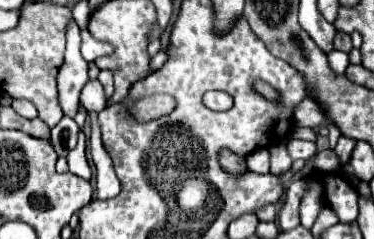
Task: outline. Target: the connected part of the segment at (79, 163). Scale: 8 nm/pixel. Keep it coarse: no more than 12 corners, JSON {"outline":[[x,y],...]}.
{"outline":[[80,130],[77,148],[69,152],[69,172],[89,180],[88,138]]}

